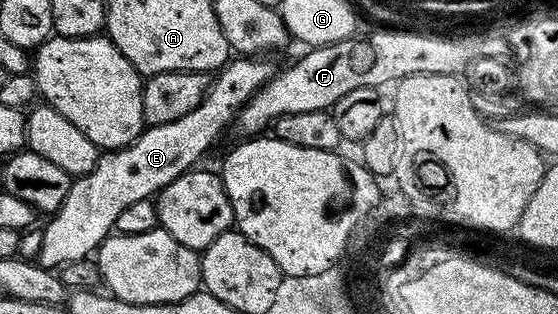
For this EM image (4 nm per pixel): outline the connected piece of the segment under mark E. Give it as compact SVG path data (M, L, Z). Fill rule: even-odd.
M233 58L216 73L207 94L191 114L175 118L163 126L149 126L126 148L105 150L87 174L76 177L69 185L63 206L48 217L49 225L42 231L42 246L35 263L50 270L60 269L76 260L88 260L116 229L119 214L134 202L156 197L175 178L190 171L193 164L232 125L237 112L256 91L275 75L269 58Z

